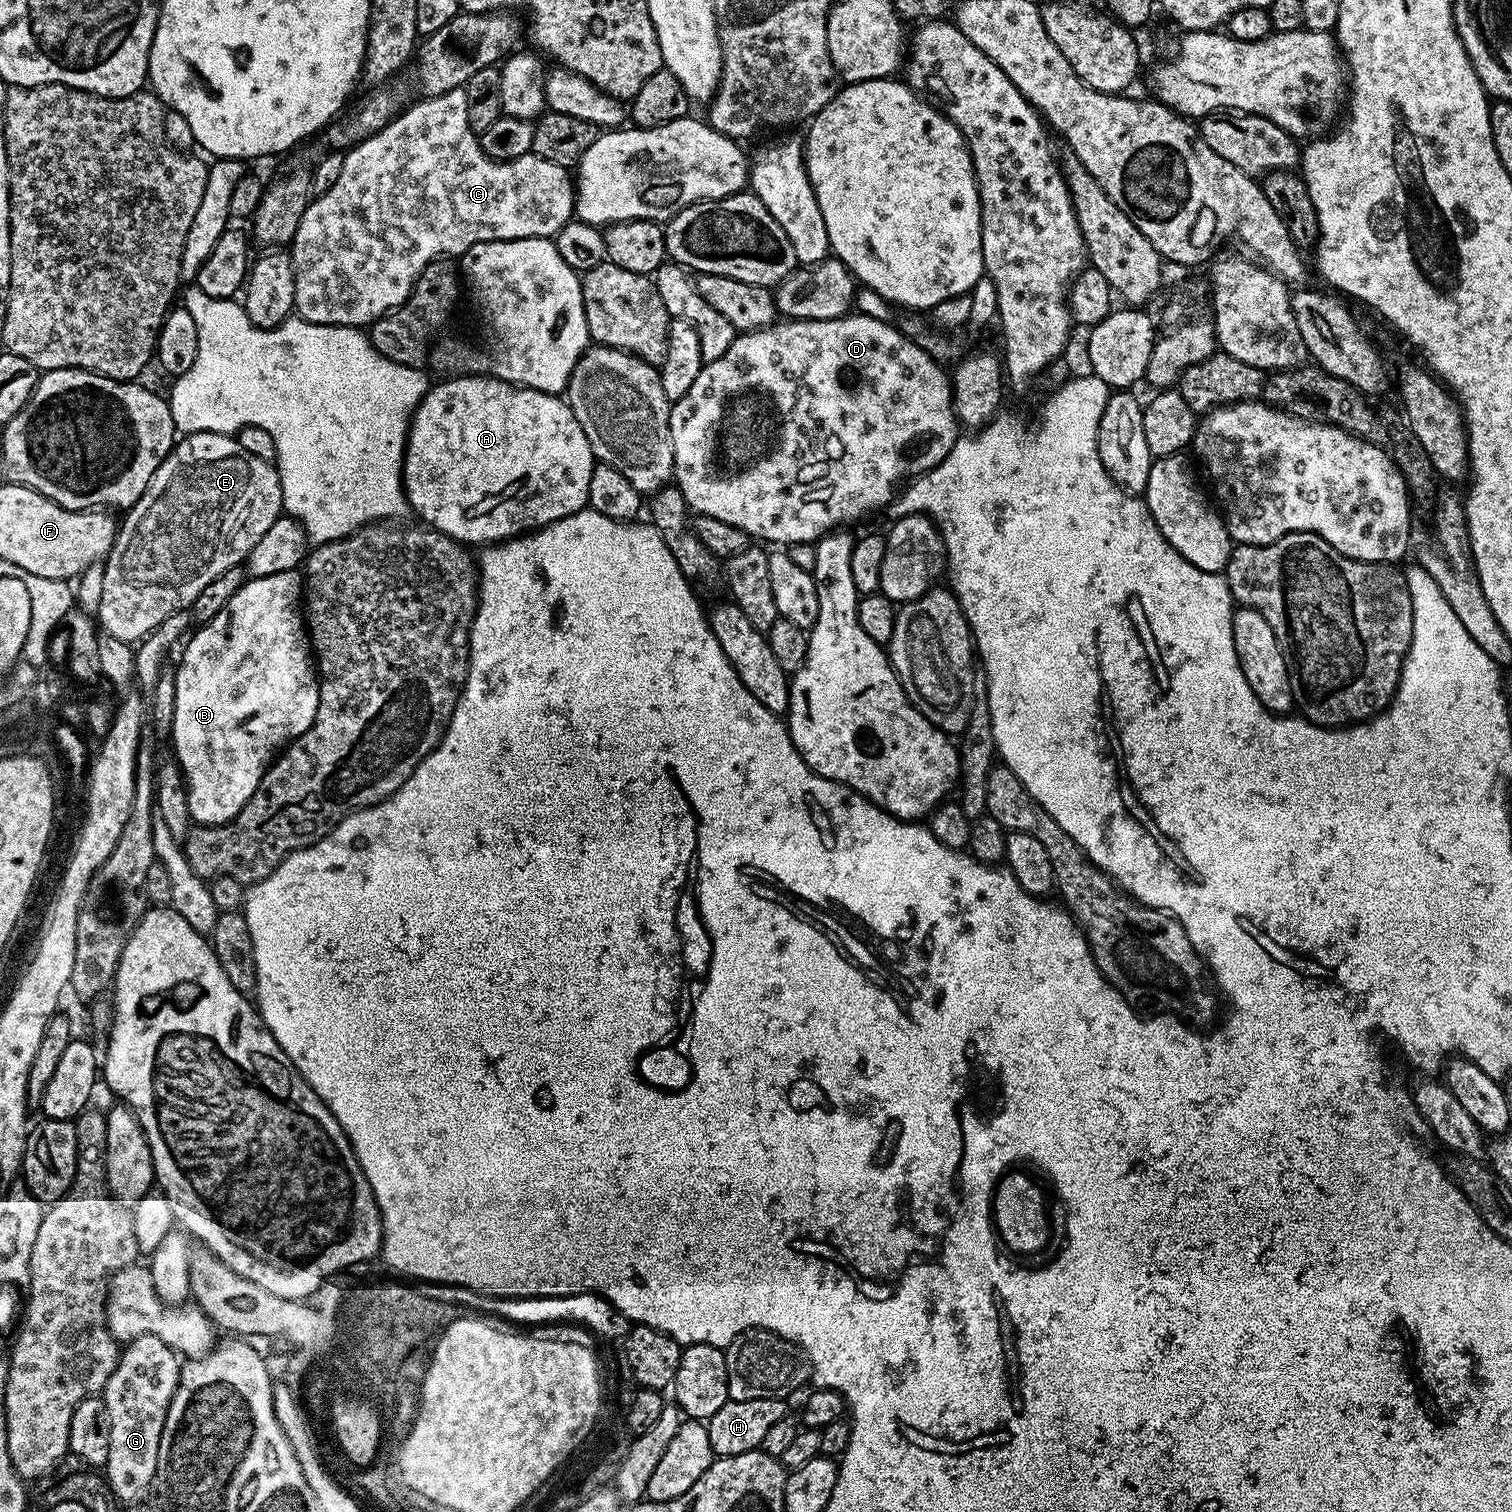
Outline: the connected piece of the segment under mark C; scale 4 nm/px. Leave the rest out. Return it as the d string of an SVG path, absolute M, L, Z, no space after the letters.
M455 88L446 94L417 99L413 108L405 107L392 119L384 129L378 130L370 138L360 141L353 148L344 152L342 172L334 186L325 193L317 195L308 205L306 214L302 214L302 222L294 234L290 245L292 269L294 270L294 309L295 315L302 320L315 324L337 324L343 328L363 329L370 326L381 316L387 316L395 308L406 302L412 292L416 280L426 270L432 260L459 258L470 246L478 242L494 242L495 240L521 240L522 238L555 237L563 224L567 224L574 216L574 176L571 171L554 162L546 162L539 158L523 160L491 160L482 150L480 137L470 130L470 122L466 118L466 94L463 88Z

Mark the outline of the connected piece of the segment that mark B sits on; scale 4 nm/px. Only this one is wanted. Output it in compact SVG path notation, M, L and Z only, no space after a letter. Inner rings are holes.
M299 571L283 572L282 574L270 574L269 576L257 576L245 579L240 588L214 614L209 624L201 624L191 633L192 641L185 643L184 657L176 669L176 693L174 694L174 718L170 739L174 744L176 762L179 764L181 773L187 786L187 802L193 823L204 825L220 825L230 822L250 802L250 794L258 790L258 782L263 778L270 761L279 756L292 741L297 740L314 722L314 714L318 710L320 701L320 685L318 683L318 668L314 663L314 653L310 647L310 637L306 627L306 616L302 611L302 576Z

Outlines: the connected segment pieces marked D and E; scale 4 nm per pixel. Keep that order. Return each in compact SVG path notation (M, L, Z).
M849 314L847 316L839 316L838 318L830 318L829 320L789 320L771 324L768 328L759 328L757 332L742 332L737 335L736 341L730 346L730 350L726 350L726 354L722 354L722 358L718 358L714 362L704 365L704 369L698 374L698 379L694 382L694 386L690 386L690 390L686 390L686 394L682 399L675 401L671 405L672 413L670 414L670 434L672 435L672 449L674 450L674 484L675 487L682 490L684 500L687 502L689 509L693 513L701 516L709 516L710 518L718 518L722 522L730 522L730 526L738 526L743 530L749 538L758 539L760 542L767 542L772 546L789 546L792 544L808 543L811 544L820 539L822 536L828 535L829 532L839 529L841 526L852 526L855 520L860 520L863 516L868 516L871 512L876 512L885 507L893 499L894 491L892 487L896 484L896 479L904 472L908 460L904 455L908 452L908 447L916 448L916 452L920 457L917 458L916 464L920 470L927 470L936 467L940 461L946 459L952 453L952 447L956 445L958 439L958 421L956 419L956 410L952 407L952 382L949 373L943 372L941 365L930 354L926 354L924 348L920 348L913 340L908 339L899 327L893 326L887 320L879 320L876 317L870 317L863 314Z
M193 432L183 439L158 466L142 498L123 513L124 520L122 516L116 529L116 540L103 561L98 624L103 635L116 640L139 642L158 626L158 622L170 618L170 614L191 609L194 598L198 598L214 578L247 561L258 538L262 538L282 515L282 482L273 461L242 450L239 439L232 434Z

